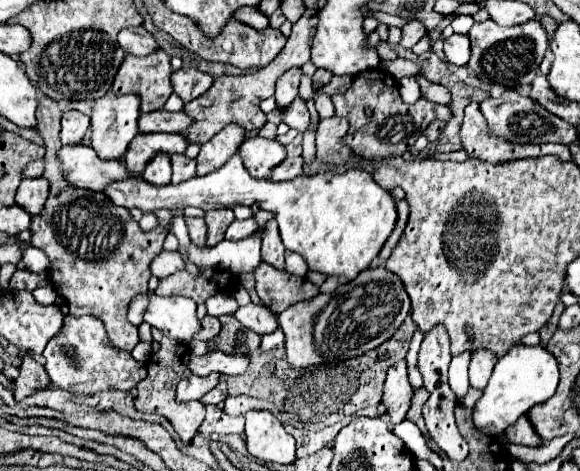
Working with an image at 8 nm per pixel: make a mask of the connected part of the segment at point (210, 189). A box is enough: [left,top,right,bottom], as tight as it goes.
[102,150,396,282]

